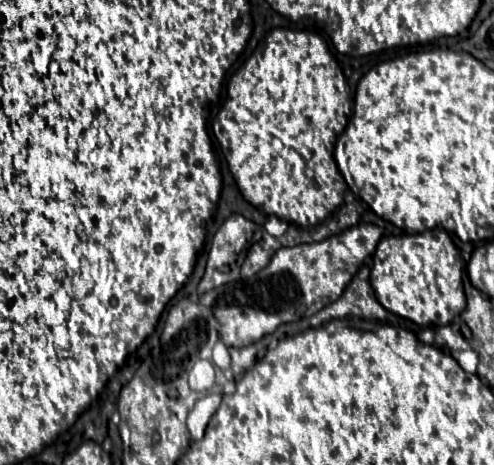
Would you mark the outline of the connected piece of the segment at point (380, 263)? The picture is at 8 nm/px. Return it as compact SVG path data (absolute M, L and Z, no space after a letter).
M438 228L420 234L403 233L386 236L378 242L370 284L378 302L386 310L420 326L446 326L466 308L462 288L463 270L464 260L446 230Z

